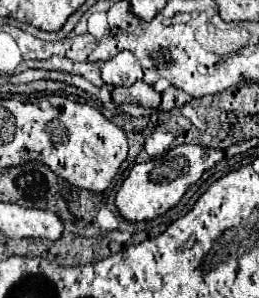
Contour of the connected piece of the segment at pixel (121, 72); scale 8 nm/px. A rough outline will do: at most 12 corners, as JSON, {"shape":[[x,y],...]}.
{"shape":[[131,51],[101,65],[101,79],[113,87],[131,87],[143,69]]}

